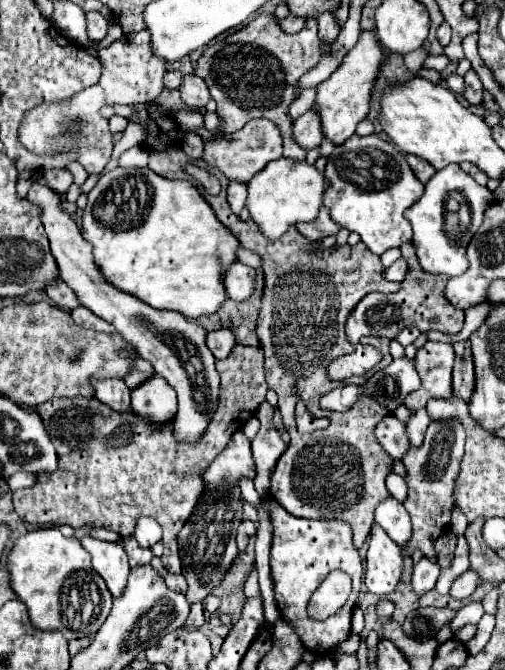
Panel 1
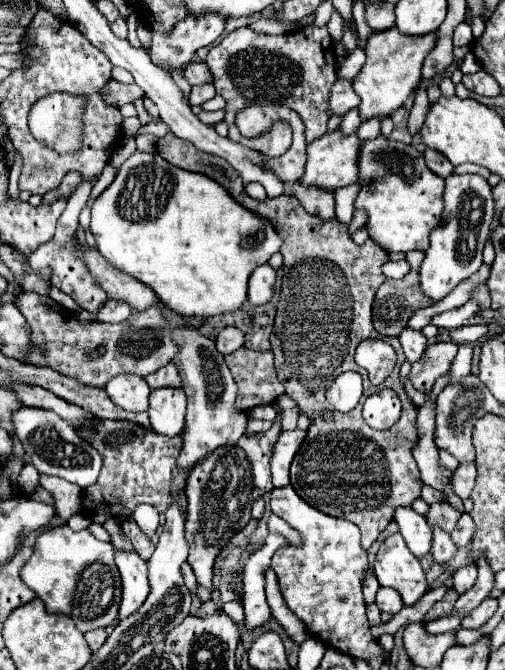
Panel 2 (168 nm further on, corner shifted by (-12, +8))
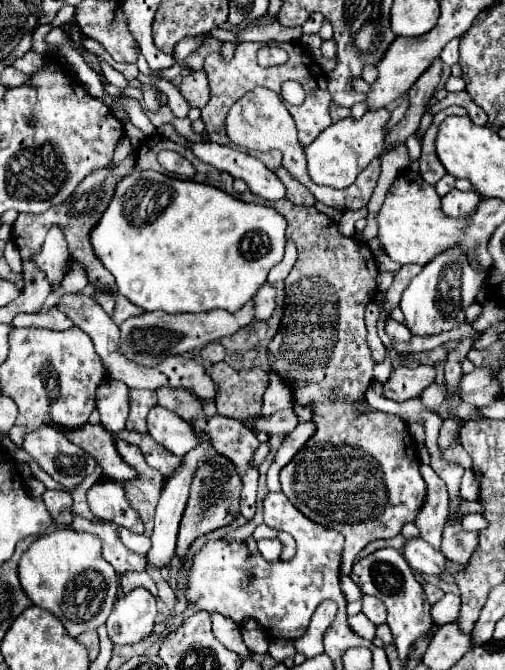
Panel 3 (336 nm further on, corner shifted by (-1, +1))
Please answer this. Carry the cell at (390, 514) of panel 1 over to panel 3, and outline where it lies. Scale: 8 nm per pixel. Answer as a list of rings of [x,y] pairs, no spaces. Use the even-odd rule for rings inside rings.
[[[413,538],[413,540],[405,542],[403,556],[405,556],[407,564],[421,574],[441,576],[445,572],[445,562],[447,562],[445,556],[441,556],[439,550],[435,550],[431,544],[427,544],[421,538]]]

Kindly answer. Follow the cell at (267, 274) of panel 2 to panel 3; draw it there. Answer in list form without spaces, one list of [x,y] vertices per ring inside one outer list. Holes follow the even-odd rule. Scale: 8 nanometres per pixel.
[[[263,284],[263,286],[261,286],[261,292],[257,294],[257,298],[253,298],[255,304],[257,304],[257,308],[255,308],[257,320],[267,320],[267,318],[271,318],[271,314],[273,314],[275,308],[277,308],[275,298],[277,298],[275,288],[269,286],[269,284]]]

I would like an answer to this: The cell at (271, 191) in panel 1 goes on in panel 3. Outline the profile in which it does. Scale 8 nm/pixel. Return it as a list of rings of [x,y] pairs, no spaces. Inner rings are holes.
[[[387,108],[367,112],[361,120],[345,118],[335,124],[331,124],[327,130],[323,130],[309,146],[305,146],[307,162],[309,162],[309,176],[315,184],[329,186],[329,188],[347,188],[355,182],[357,174],[373,160],[379,158],[383,152],[383,140],[385,140],[385,126],[391,118],[391,112]]]

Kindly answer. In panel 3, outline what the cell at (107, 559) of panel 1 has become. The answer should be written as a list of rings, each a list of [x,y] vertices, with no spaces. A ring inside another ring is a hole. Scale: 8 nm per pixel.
[[[145,588],[123,594],[107,618],[107,632],[113,644],[137,644],[155,632],[157,606]]]

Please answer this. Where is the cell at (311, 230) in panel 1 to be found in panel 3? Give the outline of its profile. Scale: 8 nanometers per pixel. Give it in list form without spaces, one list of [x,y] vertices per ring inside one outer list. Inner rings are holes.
[[[279,166],[275,170],[275,174],[285,182],[287,186],[287,200],[293,200],[293,204],[301,204],[301,206],[313,206],[315,204],[315,198],[313,194],[299,182],[295,180],[283,166]]]

